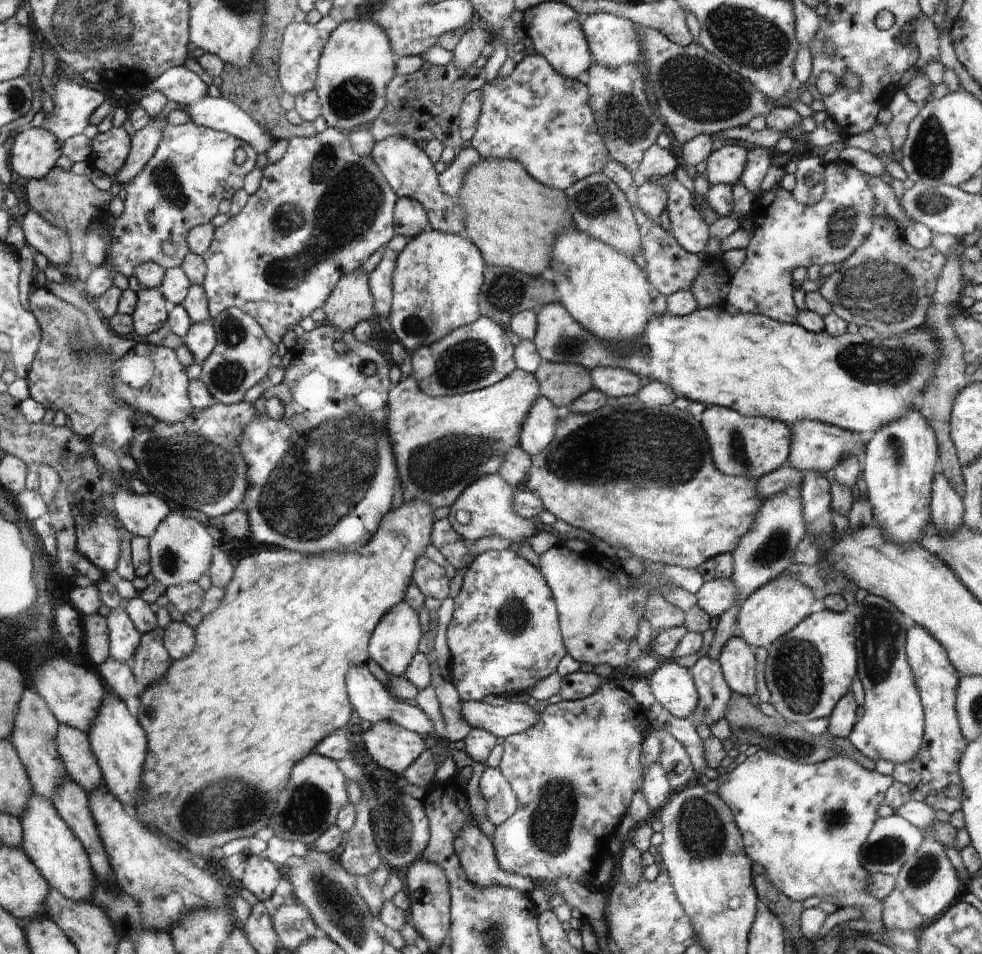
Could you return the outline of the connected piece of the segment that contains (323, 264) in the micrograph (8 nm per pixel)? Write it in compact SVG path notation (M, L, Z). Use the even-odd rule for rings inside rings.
M328 127L314 136L296 137L289 140L284 156L275 163L267 164L263 169L260 188L249 196L247 204L239 214L217 228L213 245L203 256L209 266L207 279L203 285L207 288L207 293L211 300L213 318L216 318L221 312L227 311L229 308L238 307L254 317L264 328L268 338L278 345L278 342L282 342L284 332L288 332L290 328L298 326L304 316L312 314L318 306L322 306L322 304L327 302L328 294L334 290L342 276L350 275L352 271L356 271L368 260L368 256L372 252L376 252L378 248L382 248L384 244L388 244L392 240L394 229L396 229L395 216L392 216L392 210L395 210L394 204L397 203L396 200L398 200L398 195L393 191L388 180L385 179L381 168L370 156L360 156L355 152L351 147L347 132Z

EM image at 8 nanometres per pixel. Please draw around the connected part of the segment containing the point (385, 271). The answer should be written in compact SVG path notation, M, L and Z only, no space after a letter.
M386 247L380 263L368 274L368 282L371 292L375 295L376 308L379 310L380 317L388 317L391 311L394 262L397 262L396 252L392 248Z

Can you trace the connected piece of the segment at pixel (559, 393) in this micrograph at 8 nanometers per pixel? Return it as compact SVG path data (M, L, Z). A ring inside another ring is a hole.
M542 360L533 375L542 389L540 395L548 397L562 410L594 388L591 370L582 365Z

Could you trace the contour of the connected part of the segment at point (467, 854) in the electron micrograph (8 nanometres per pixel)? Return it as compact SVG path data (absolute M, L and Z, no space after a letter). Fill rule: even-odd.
M468 821L455 838L455 851L468 880L477 887L498 885L530 895L534 889L531 878L506 872L500 868L493 842Z

